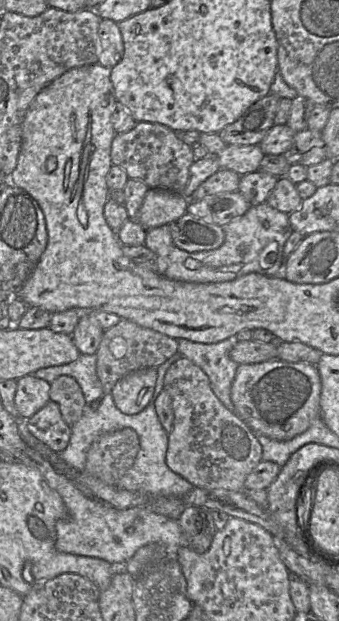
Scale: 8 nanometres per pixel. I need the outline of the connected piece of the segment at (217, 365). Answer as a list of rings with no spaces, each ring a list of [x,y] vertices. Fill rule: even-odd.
[[[185,339],[176,340],[181,357],[201,368],[208,377],[210,387],[217,399],[225,408],[235,413],[231,400],[231,386],[238,364],[229,356],[234,341],[227,339],[214,344],[203,344]]]

